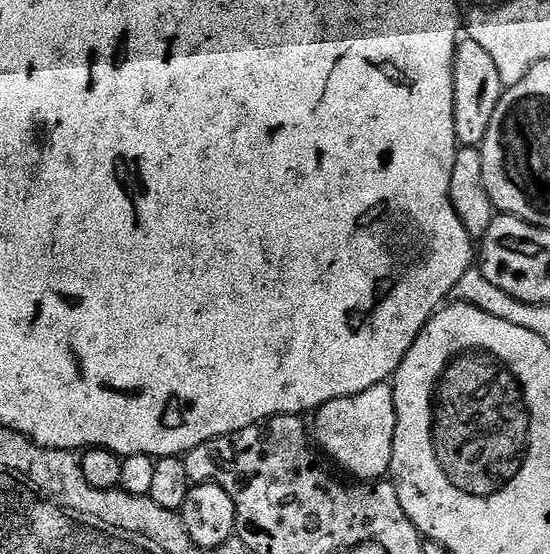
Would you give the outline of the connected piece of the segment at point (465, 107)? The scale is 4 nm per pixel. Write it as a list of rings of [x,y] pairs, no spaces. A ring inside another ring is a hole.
[[[466,38],[457,46],[456,61],[453,63],[455,73],[455,131],[457,142],[461,147],[482,146],[481,142],[490,135],[495,127],[501,107],[501,95],[506,94],[507,88],[499,77],[499,68],[495,60],[471,38]],[[497,110],[498,115],[497,115]],[[493,118],[494,123],[493,123]],[[493,127],[493,128],[492,128]]]

